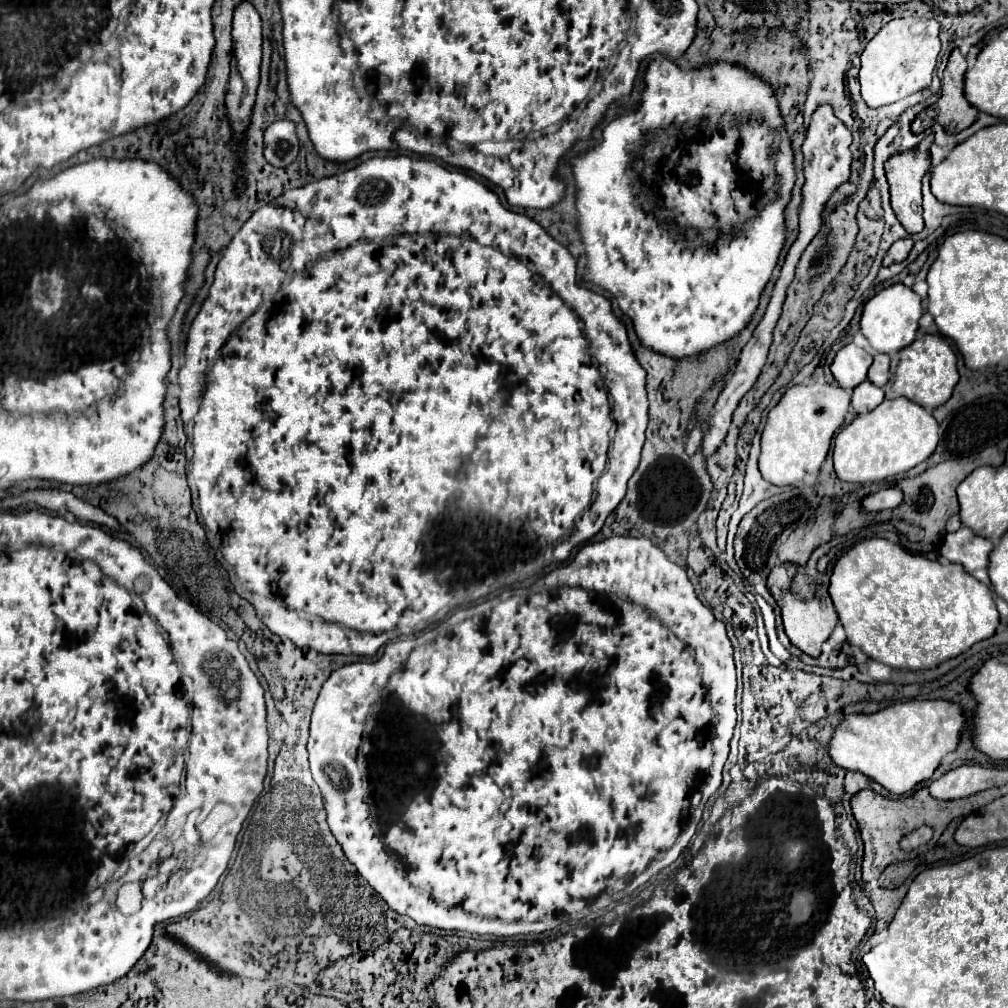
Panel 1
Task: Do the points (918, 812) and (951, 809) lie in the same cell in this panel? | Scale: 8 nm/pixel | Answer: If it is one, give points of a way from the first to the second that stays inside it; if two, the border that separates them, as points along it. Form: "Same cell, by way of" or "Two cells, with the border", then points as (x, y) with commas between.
Same cell, by way of (934, 813)

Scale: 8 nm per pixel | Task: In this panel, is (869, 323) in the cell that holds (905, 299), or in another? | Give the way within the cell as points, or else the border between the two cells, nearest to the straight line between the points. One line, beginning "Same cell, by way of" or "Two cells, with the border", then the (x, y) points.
Same cell, by way of (870, 316)

